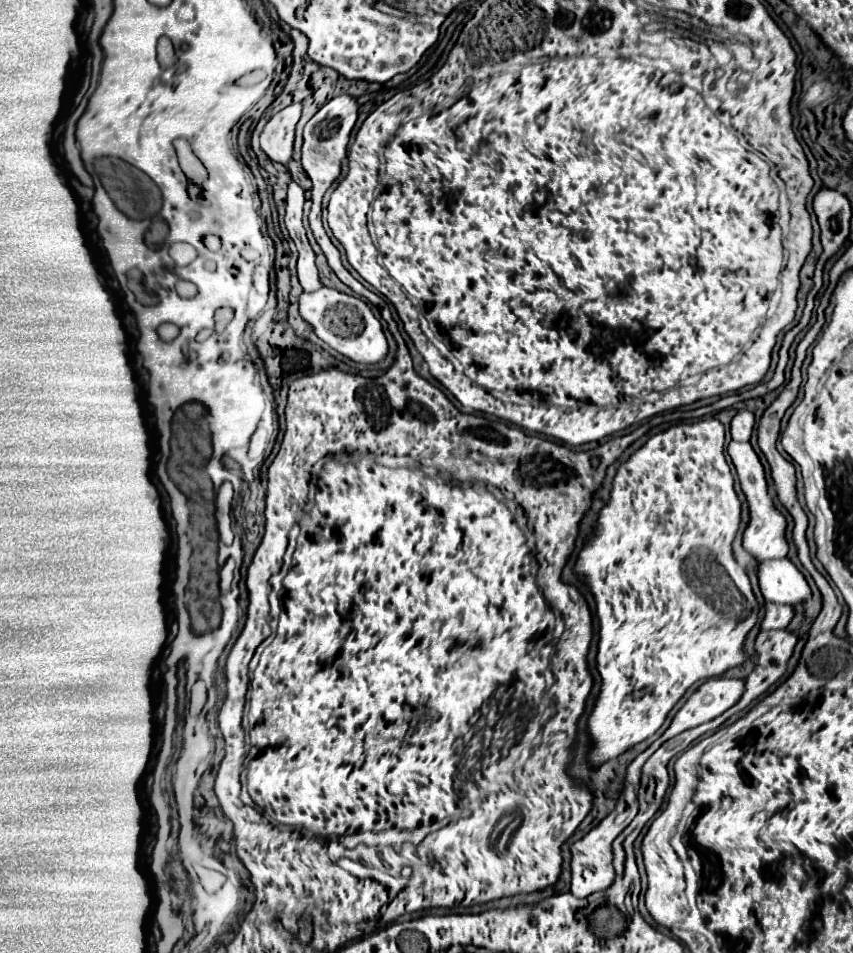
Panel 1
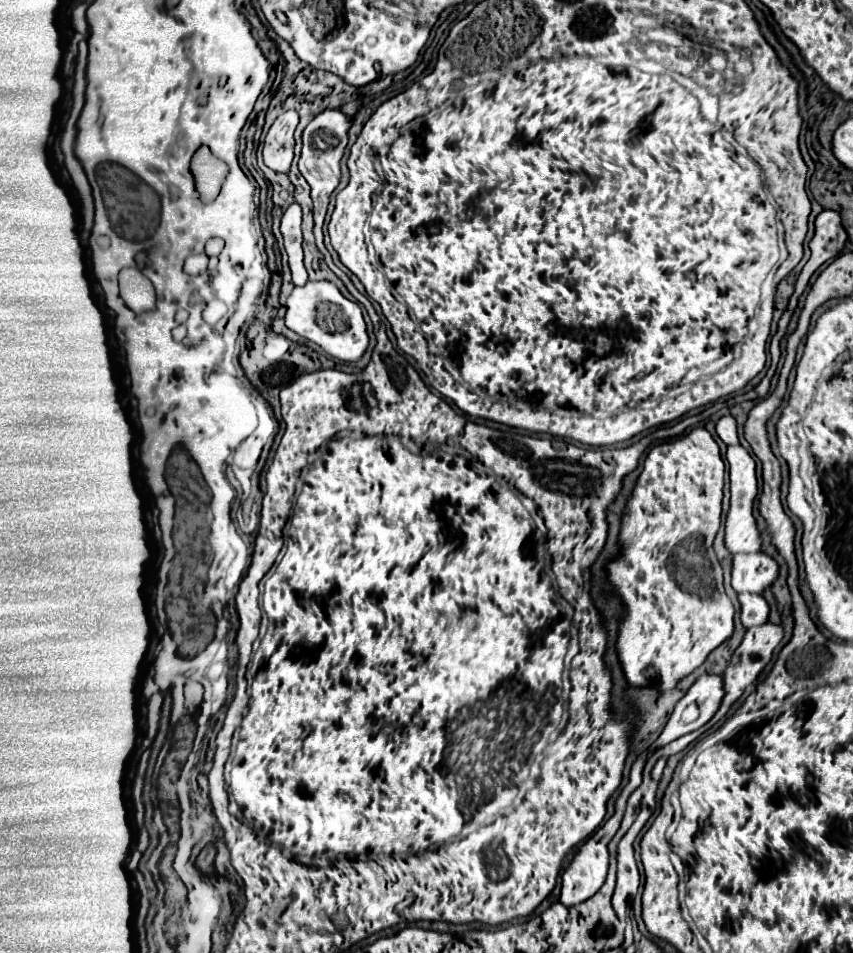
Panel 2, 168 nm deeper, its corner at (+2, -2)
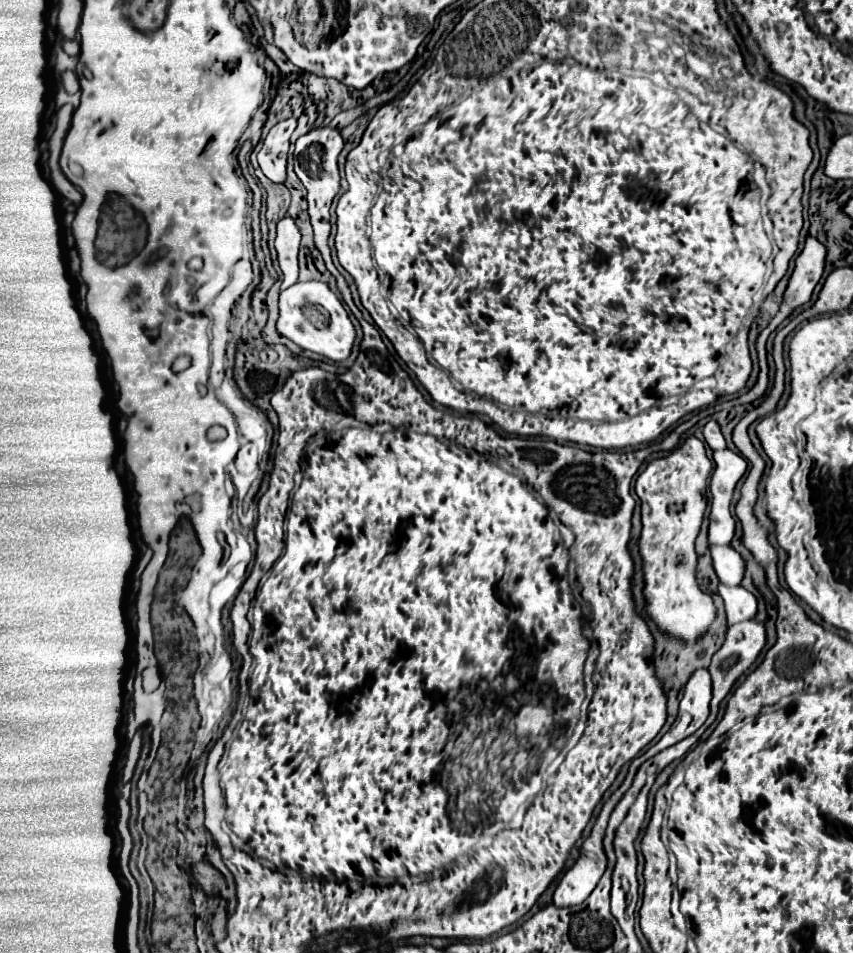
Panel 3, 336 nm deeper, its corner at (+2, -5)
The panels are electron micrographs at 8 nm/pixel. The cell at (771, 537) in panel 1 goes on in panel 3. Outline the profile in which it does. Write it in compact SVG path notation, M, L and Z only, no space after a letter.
M718 450L712 456L714 470L710 474L710 514L708 514L708 542L730 546L736 518L732 512L732 492L736 482L746 472L746 460L732 450Z

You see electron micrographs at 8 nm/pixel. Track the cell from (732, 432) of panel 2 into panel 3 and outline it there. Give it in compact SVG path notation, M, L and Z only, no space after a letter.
M710 420L710 422L704 426L702 432L704 432L706 444L708 444L712 450L722 450L722 448L726 448L726 440L724 440L724 436L722 436L722 432L720 432L718 422Z

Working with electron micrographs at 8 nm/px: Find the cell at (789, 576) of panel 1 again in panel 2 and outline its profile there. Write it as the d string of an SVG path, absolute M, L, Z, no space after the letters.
M766 553L734 555L732 587L738 593L764 593L778 579L778 563Z

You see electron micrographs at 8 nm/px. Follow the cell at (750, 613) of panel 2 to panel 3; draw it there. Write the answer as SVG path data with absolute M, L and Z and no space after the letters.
M718 586L720 596L724 598L724 608L728 624L738 624L742 620L752 620L756 614L756 598L742 586Z

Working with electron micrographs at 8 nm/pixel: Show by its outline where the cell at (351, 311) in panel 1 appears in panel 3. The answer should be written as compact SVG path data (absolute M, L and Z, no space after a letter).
M296 282L280 294L280 318L278 332L298 344L302 350L322 354L334 362L346 360L350 356L356 330L344 310L342 302L324 282Z

